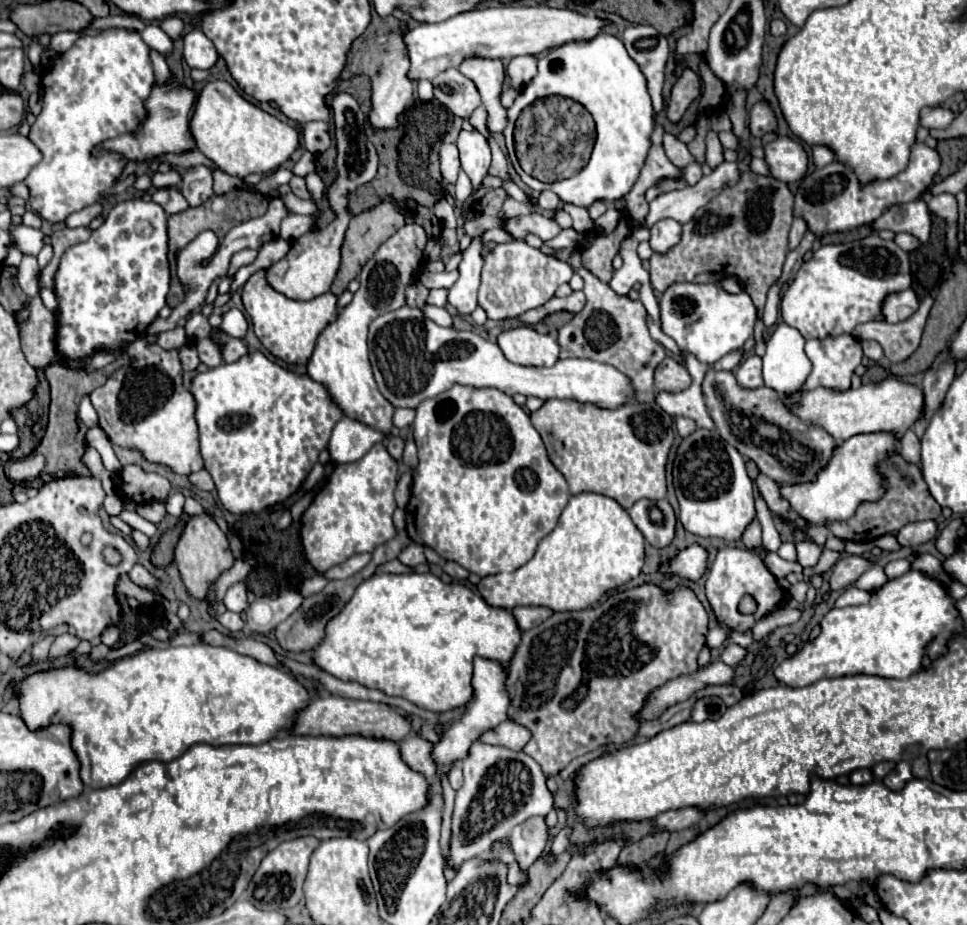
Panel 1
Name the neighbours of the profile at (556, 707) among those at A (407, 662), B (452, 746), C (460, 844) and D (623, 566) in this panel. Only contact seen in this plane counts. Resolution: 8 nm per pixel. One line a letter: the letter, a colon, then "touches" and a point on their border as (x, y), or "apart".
A: touches (516, 651)
B: touches (507, 696)
C: touches (536, 762)
D: touches (583, 608)

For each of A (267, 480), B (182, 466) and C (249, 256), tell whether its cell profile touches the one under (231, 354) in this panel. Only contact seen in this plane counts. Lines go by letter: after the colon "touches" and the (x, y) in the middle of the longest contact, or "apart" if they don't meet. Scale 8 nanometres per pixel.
A: touches (236, 359)
B: apart
C: apart

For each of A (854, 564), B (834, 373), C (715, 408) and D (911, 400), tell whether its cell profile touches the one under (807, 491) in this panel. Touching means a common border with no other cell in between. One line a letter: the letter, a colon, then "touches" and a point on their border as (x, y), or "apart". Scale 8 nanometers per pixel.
A: apart
B: apart
C: touches (818, 471)
D: touches (873, 432)

